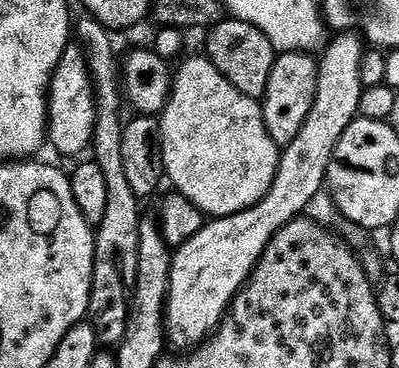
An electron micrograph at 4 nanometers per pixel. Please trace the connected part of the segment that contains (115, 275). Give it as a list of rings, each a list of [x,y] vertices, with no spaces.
[[[82,16],[82,19],[77,19],[76,22],[76,38],[86,51],[86,61],[90,64],[90,77],[94,80],[94,103],[96,104],[96,124],[94,125],[94,140],[92,143],[92,158],[98,163],[100,172],[104,172],[104,180],[108,187],[108,205],[104,212],[104,220],[97,226],[94,236],[94,267],[92,268],[92,292],[90,293],[90,303],[88,304],[88,325],[94,330],[94,335],[97,336],[99,343],[103,347],[117,347],[119,342],[124,340],[124,332],[128,325],[128,316],[130,302],[133,300],[133,292],[136,288],[136,272],[140,264],[140,224],[142,223],[144,214],[143,211],[138,211],[140,199],[136,196],[136,192],[132,192],[132,187],[128,184],[128,175],[124,172],[124,152],[122,151],[122,128],[124,125],[124,117],[122,118],[122,102],[124,106],[124,94],[120,89],[120,62],[114,59],[114,46],[110,43],[111,35],[108,33],[105,26],[101,26],[98,21],[89,16]]]

